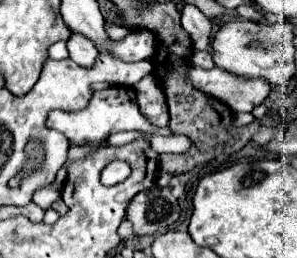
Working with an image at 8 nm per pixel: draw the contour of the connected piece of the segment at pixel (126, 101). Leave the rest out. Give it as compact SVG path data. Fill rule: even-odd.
M114 85L106 91L94 91L90 105L78 113L52 111L46 119L46 127L64 133L70 139L70 143L76 143L76 145L100 143L108 135L118 133L118 131L140 131L144 135L164 135L164 137L174 135L174 133L170 133L170 127L156 127L140 113L134 89L128 89L124 85Z

